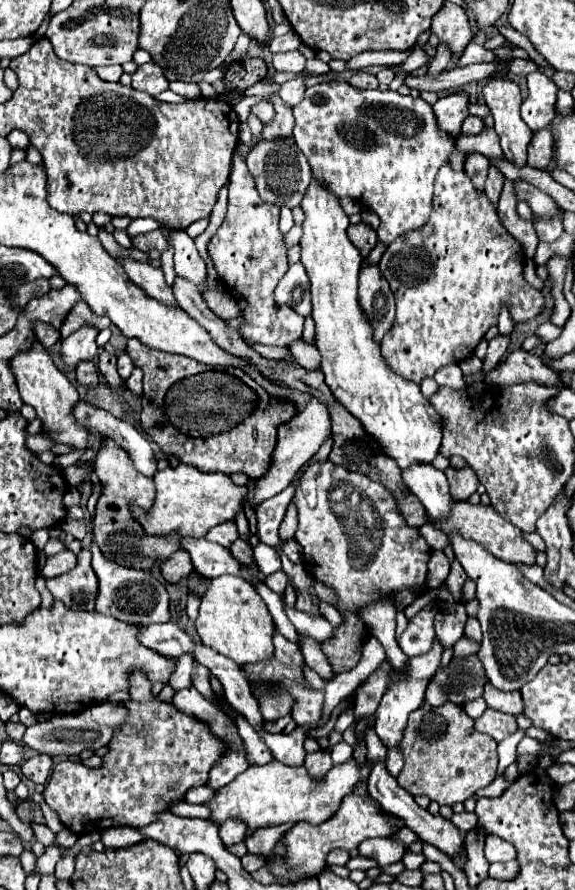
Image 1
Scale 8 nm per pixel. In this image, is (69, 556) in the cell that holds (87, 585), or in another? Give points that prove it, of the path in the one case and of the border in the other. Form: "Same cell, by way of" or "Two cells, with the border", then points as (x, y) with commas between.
Two cells, with the border (46, 580), (52, 579), (53, 577), (60, 577), (61, 575), (68, 573), (70, 570), (73, 570), (78, 565), (77, 554)

